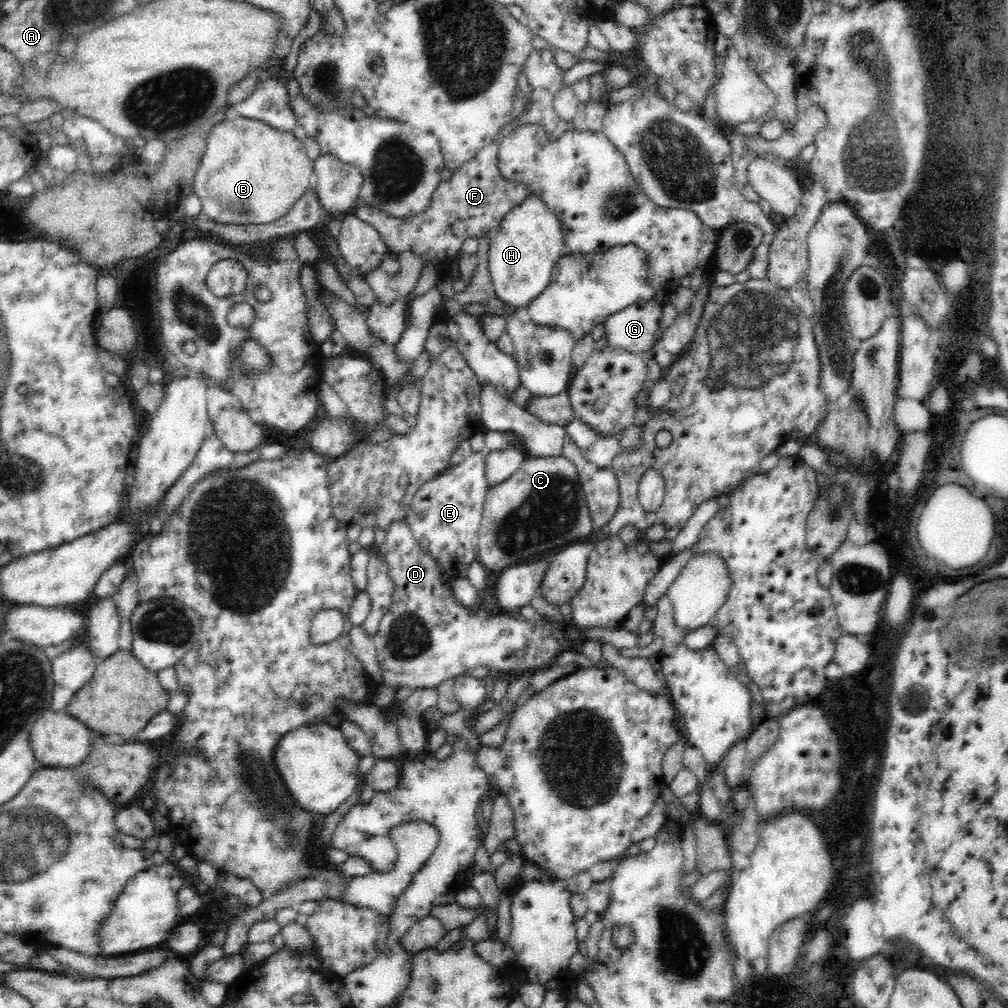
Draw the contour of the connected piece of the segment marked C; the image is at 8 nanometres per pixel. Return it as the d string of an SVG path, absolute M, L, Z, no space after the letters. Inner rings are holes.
M562 454L552 457L527 457L514 474L490 488L487 493L478 532L478 561L490 571L542 560L549 563L558 552L562 552L574 542L588 539L592 532L596 530L592 527L587 497L574 464Z

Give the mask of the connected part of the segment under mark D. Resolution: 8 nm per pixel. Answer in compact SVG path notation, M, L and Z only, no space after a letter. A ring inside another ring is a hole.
M404 519L392 522L385 536L382 560L388 566L388 576L394 581L390 608L382 616L378 632L372 640L376 645L376 661L382 669L383 683L399 689L409 686L411 689L437 688L448 678L465 675L468 670L484 666L492 673L514 676L522 670L540 670L550 666L560 658L560 644L558 639L565 631L562 625L553 623L546 616L535 616L531 620L520 617L517 613L502 614L502 616L488 616L478 618L476 612L462 606L450 591L450 582L442 579L442 569L438 562L418 546L412 535L409 524Z

